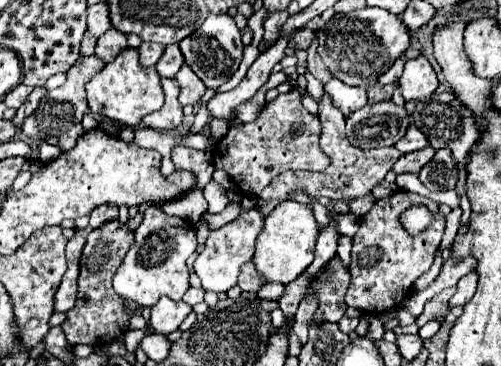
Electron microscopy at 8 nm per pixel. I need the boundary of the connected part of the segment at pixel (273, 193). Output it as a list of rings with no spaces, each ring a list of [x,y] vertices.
[[[327,94],[319,102],[319,120],[321,120],[321,126],[323,126],[323,130],[321,130],[321,150],[331,158],[327,170],[321,170],[321,172],[303,172],[303,170],[283,172],[257,198],[257,210],[263,216],[267,216],[279,202],[289,200],[289,194],[291,192],[305,192],[307,196],[317,199],[325,196],[325,198],[332,201],[355,200],[359,196],[365,196],[365,194],[371,192],[371,188],[375,184],[379,184],[385,178],[385,174],[391,170],[391,166],[401,156],[399,150],[395,150],[395,148],[361,150],[361,148],[351,146],[347,142],[347,136],[345,136],[345,120],[343,120],[343,114],[339,114],[339,110],[331,104],[331,98]]]

